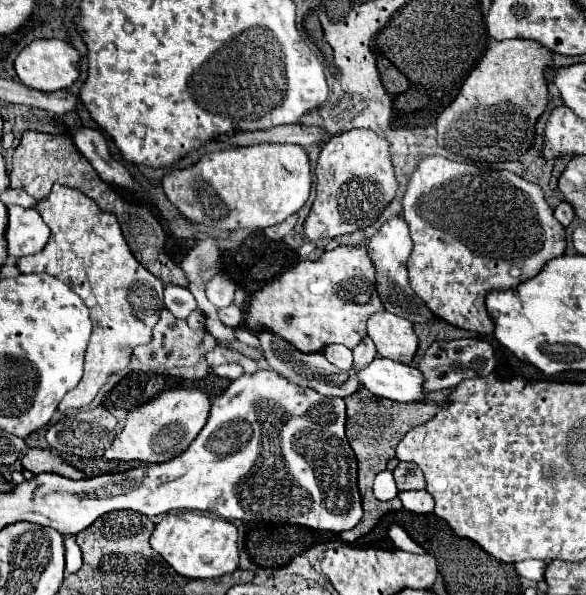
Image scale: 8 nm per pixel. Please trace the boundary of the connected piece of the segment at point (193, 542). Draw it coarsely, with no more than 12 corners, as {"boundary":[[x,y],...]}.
{"boundary":[[166,514],[150,546],[186,578],[238,568],[232,522]]}

